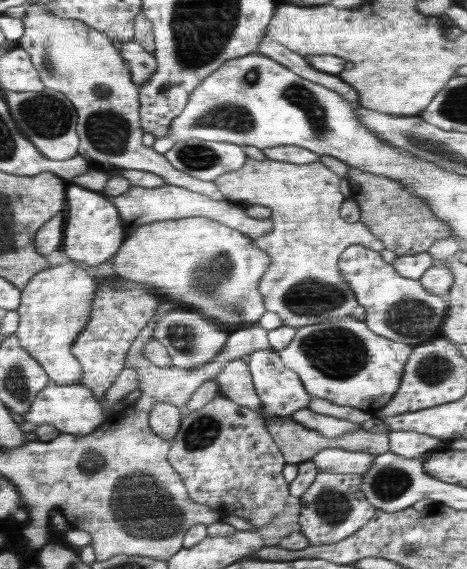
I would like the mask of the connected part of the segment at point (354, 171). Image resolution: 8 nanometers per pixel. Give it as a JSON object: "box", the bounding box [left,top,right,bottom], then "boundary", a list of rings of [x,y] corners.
{"box":[346,166,450,256],"boundary":[[[349,166],[346,179],[351,185],[350,199],[360,209],[360,222],[375,239],[381,240],[384,248],[395,252],[397,256],[425,252],[437,240],[450,237],[449,228],[430,212],[428,204],[413,197],[401,182],[387,176],[363,172],[353,166]]]}

